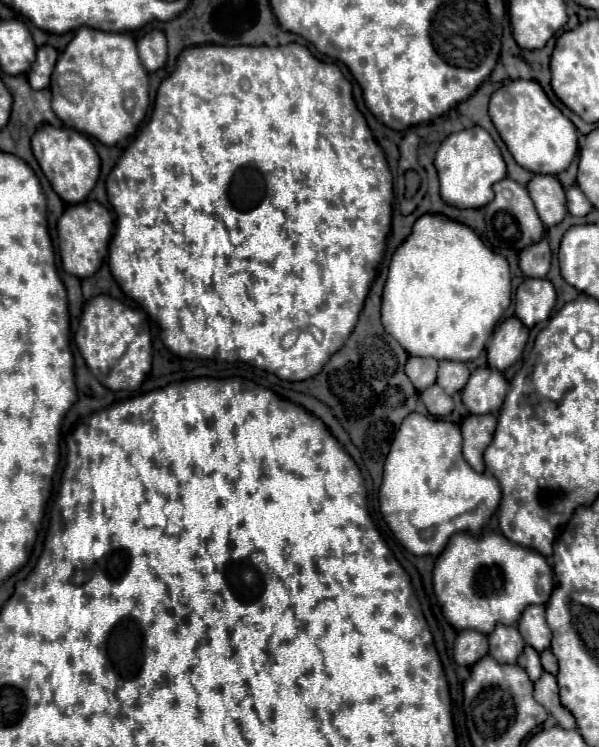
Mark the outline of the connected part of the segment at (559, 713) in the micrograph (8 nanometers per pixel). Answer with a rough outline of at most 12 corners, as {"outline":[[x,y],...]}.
{"outline":[[544,672],[534,698],[562,728],[576,728],[576,718],[560,704],[556,676]]}

